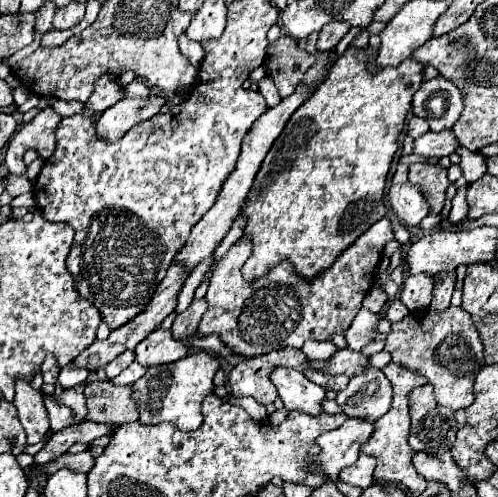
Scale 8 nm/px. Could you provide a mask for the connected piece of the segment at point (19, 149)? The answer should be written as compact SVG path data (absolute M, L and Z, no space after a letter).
M48 108L36 114L34 120L30 120L12 136L6 150L6 166L10 174L26 174L26 164L22 156L28 148L36 148L44 160L52 156L56 148L56 126L60 124L60 120L62 116Z

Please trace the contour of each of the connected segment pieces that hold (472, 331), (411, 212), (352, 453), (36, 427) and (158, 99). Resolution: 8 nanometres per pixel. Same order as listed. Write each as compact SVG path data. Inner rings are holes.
M450 306L444 312L420 310L406 316L398 324L392 324L392 332L388 334L384 350L392 354L394 364L426 376L440 406L452 408L456 412L474 402L472 386L476 368L480 370L482 364L482 340L468 312L460 306Z
M410 182L394 184L388 192L388 202L394 214L408 226L418 226L420 220L428 214L428 204L422 192Z
M346 418L346 422L322 436L318 436L316 444L322 448L320 456L316 458L326 480L336 480L340 470L354 464L360 456L360 448L372 436L374 424L370 420L356 420Z
M16 380L14 406L16 406L18 418L28 434L26 444L40 442L50 428L48 412L44 408L44 400L42 400L42 392L34 390L30 384L26 384L22 380Z
M150 96L148 100L124 98L102 114L100 122L96 124L96 132L104 142L116 142L134 124L152 118L162 104L166 104L164 96Z

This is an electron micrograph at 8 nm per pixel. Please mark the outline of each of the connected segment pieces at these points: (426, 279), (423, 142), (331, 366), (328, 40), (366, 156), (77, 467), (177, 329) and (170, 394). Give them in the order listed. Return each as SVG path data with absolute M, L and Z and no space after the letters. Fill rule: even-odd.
M431 274L410 275L403 283L399 299L410 312L428 308L435 281L436 276Z
M430 130L428 134L414 140L414 154L420 154L424 158L442 158L442 156L450 156L456 150L456 146L458 140L452 130L438 134Z
M338 350L332 358L326 360L326 368L322 372L326 374L346 374L348 378L352 378L354 374L362 372L364 368L368 368L370 364L370 358L364 356L362 352L356 352L356 350Z
M336 20L336 22L332 22L332 24L326 24L326 26L320 30L320 34L318 34L318 44L316 44L316 48L318 48L320 52L332 50L332 48L340 42L340 38L348 32L348 28L350 28L350 24L348 24L348 22L342 22L342 20Z
M348 46L348 50L332 64L326 80L310 94L310 98L290 116L288 124L284 126L284 132L280 134L280 138L276 138L276 142L272 144L270 152L266 154L264 162L262 162L262 168L258 170L256 174L256 180L248 192L248 200L244 202L242 210L238 216L246 218L246 228L244 228L244 236L246 240L252 240L252 256L246 260L246 264L242 266L242 276L246 282L252 282L256 278L262 278L270 272L270 268L274 268L276 264L280 262L290 262L296 270L298 276L302 276L304 280L312 282L318 274L322 274L332 262L338 260L338 256L352 244L358 240L358 236L362 236L374 222L378 222L380 218L384 218L386 214L386 208L382 204L382 194L384 194L384 184L386 184L386 174L390 170L390 164L392 164L392 158L398 150L398 134L404 126L404 120L406 120L406 114L410 112L412 108L412 96L414 92L420 88L420 82L422 82L422 64L420 62L414 62L414 60L404 60L402 66L396 66L396 68L382 68L378 74L370 74L366 70L366 60L370 56L370 48L364 48L364 50L356 50L354 46Z
M88 450L82 452L82 454L70 454L66 452L61 455L58 460L50 462L50 464L30 466L30 474L28 474L28 476L36 476L36 474L40 474L40 472L52 474L52 472L63 468L72 470L72 472L88 472L88 470L92 468L92 464L94 464L94 456L92 456Z
M194 300L186 312L178 314L170 332L176 340L182 340L182 342L188 342L188 336L194 336L196 330L198 330L198 324L200 324L200 318L202 314L206 312L208 304L204 300Z
M194 352L164 366L150 366L146 374L132 384L132 398L140 412L138 422L162 424L172 422L180 430L196 430L202 424L200 404L212 394L212 378L220 368L218 360L208 352Z

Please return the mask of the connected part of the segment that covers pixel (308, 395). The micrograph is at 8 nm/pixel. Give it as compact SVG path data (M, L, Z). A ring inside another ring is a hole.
M276 368L272 374L272 382L278 388L278 394L286 406L288 412L298 410L308 416L320 416L322 400L324 400L324 388L310 382L304 374L296 370Z

